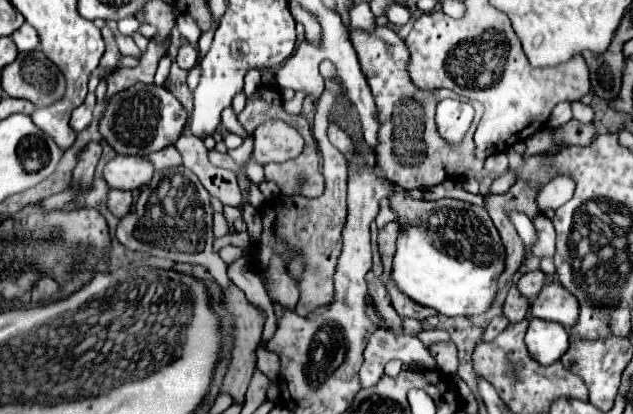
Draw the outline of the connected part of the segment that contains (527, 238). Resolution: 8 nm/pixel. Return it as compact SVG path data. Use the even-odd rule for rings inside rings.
M512 212L512 214L510 214L510 220L512 220L518 236L524 240L524 244L526 244L526 254L530 256L532 252L530 252L528 246L536 240L536 230L534 230L534 226L532 226L532 220L530 220L526 214L522 214L522 212Z

